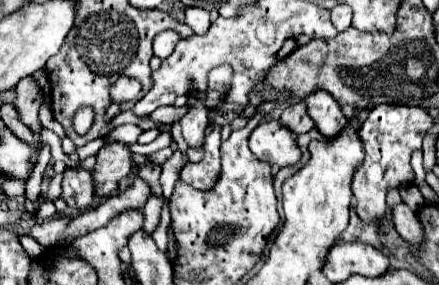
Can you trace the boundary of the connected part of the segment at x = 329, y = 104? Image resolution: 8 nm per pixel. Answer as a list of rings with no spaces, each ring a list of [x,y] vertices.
[[[321,90],[321,94],[311,94],[309,98],[305,98],[305,102],[309,108],[309,116],[325,138],[339,136],[339,132],[347,126],[347,118],[343,116],[339,104],[335,102],[335,98],[329,98],[325,90]]]

